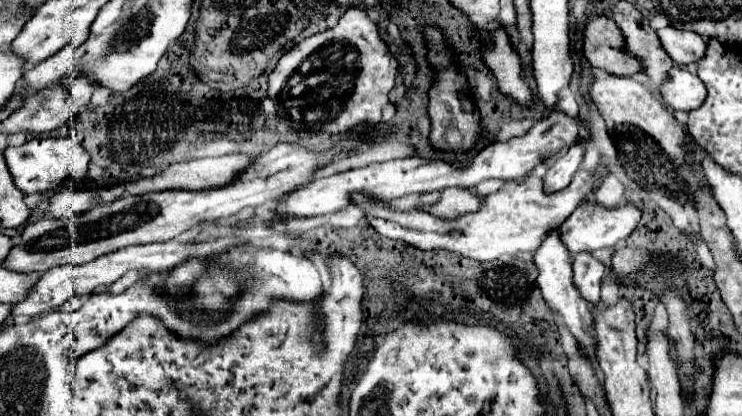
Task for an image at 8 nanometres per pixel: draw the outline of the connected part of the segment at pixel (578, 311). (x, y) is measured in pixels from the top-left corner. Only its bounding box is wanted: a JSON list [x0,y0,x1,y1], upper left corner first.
[535,228,595,360]

